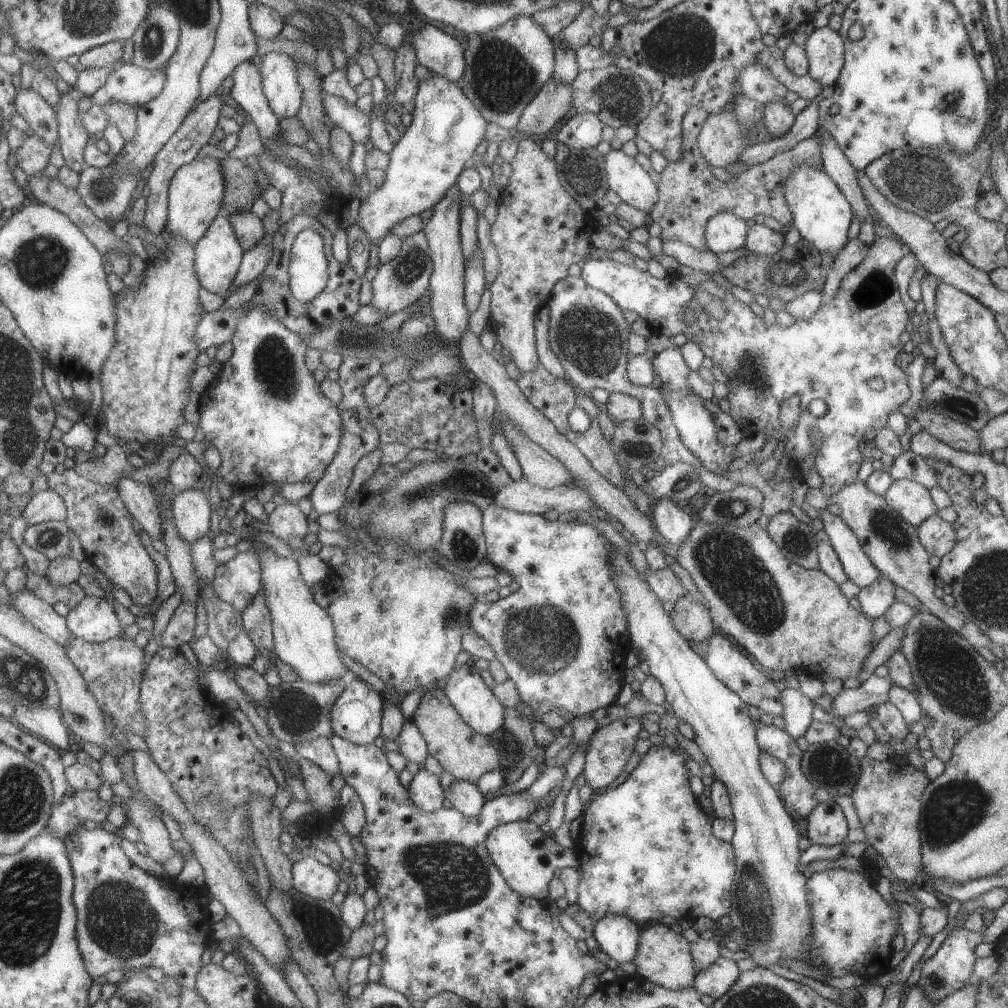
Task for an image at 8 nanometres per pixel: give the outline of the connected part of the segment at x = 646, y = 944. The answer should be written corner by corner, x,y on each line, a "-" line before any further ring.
661,923
647,924
641,928
637,955
631,963
635,966
635,976
669,990
691,988
696,974
687,940
681,936
681,933
675,933
667,925

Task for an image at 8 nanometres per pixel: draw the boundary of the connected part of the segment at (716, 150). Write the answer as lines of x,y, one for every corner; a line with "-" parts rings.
731,110
707,115
697,136
697,144
705,162
719,168
727,168
737,160
741,150
753,145
745,128
737,124

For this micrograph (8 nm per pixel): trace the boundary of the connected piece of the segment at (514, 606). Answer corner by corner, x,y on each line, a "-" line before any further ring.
491,504
489,508
484,510
484,530
488,544
487,560
495,565
501,572
509,572
520,585
517,591
510,594
508,597
499,599
497,602
491,604
483,597
477,599
471,608
471,628
475,633
479,633
489,644
496,650
497,659
501,664
505,665
507,672
511,679
513,679
522,696
522,700
535,712
537,715
547,714
551,710
559,710
562,708
570,712
573,717
580,717
589,712
601,708
601,706
613,705
621,682
623,682
623,658
625,654
631,650
631,641
628,633
628,620
625,620
625,612
621,608
621,594
613,584
613,572
611,572
611,543
609,543
601,532
597,532
597,528
589,524
580,524
579,521
573,520
569,522
559,522
547,520
540,514
520,513
515,510
509,510
505,506
499,504

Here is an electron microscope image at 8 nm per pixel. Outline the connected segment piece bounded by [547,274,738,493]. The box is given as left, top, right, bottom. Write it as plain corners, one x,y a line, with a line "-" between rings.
569,275
559,280
552,288
551,299
548,300
551,311
550,343
553,352
561,360
568,374
568,379
583,393
592,391
593,388
603,388
608,393
619,392
633,396
640,401
643,409
643,420
657,428
661,437
660,458
668,465
671,463
691,464
699,472
704,491
725,492
737,486
723,475
709,472
700,460
697,460
681,442
679,433
675,426
669,408
655,385
646,387
634,385
627,380
628,372
625,372
627,362
627,334
631,326
623,318
623,311
617,306
612,297
604,292
593,288
581,277

